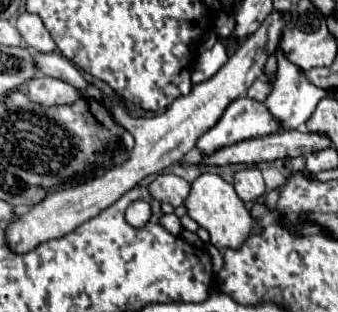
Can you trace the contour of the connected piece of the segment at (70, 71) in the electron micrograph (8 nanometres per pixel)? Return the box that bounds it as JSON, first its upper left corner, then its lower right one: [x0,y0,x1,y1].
[34,53,90,91]

